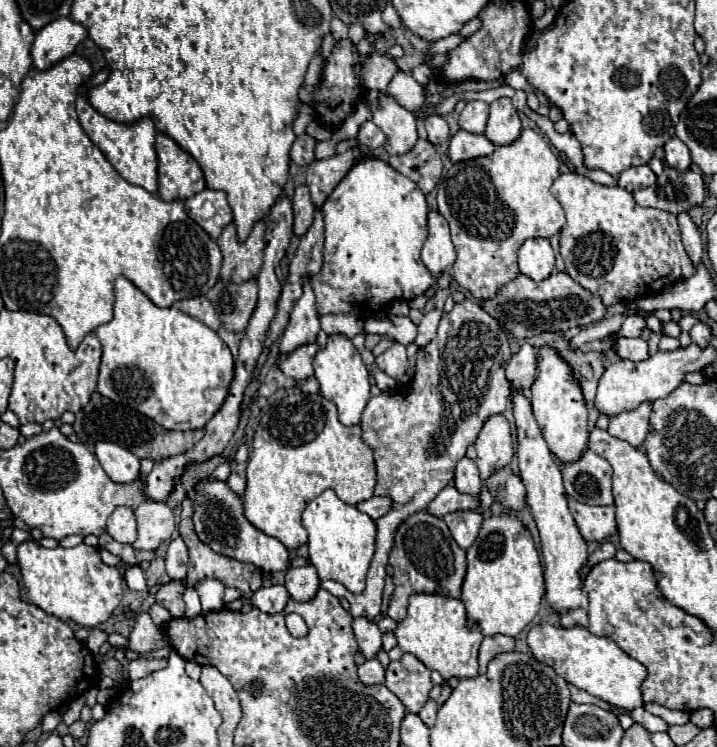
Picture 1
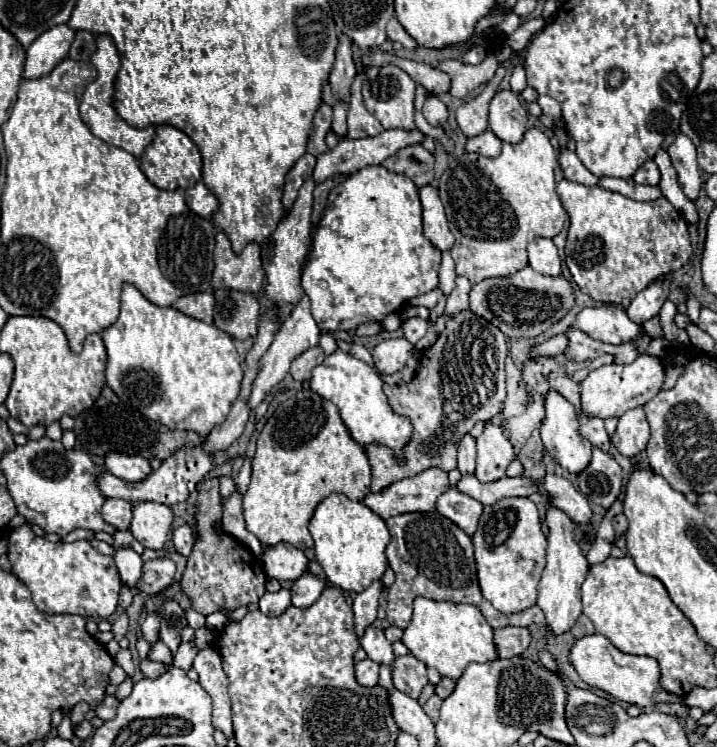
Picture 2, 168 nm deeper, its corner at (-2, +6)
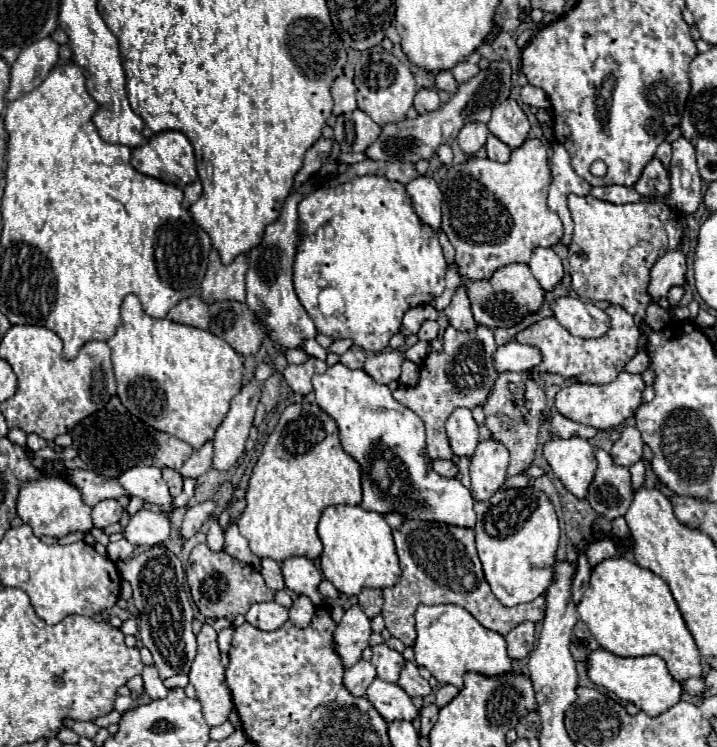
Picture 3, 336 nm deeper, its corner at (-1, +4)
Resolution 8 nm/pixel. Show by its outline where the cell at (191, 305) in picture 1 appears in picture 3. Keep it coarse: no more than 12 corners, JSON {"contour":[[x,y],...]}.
{"contour":[[190,296],[168,312],[188,326],[208,328],[208,304]]}

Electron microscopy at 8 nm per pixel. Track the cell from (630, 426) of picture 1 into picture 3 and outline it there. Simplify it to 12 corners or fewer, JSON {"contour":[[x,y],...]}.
{"contour":[[624,426],[610,456],[620,466],[642,458],[644,442],[636,426]]}

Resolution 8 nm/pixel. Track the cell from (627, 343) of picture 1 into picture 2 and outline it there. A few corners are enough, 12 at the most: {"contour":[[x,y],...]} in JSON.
{"contour":[[617,306],[583,308],[573,328],[621,344],[641,326]]}

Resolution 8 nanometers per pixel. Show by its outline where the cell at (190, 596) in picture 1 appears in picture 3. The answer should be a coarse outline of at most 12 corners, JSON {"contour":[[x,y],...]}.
{"contour":[[202,624],[190,684],[208,726],[234,704],[224,682],[216,630]]}

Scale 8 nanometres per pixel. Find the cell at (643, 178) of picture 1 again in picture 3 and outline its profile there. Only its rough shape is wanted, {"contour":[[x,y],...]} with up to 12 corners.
{"contour":[[654,158],[644,168],[634,190],[644,198],[664,198],[670,174]]}

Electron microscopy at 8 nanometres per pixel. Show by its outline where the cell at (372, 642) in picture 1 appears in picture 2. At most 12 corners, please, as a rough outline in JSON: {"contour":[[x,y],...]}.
{"contour":[[369,626],[361,638],[367,656],[391,666],[393,648],[381,628]]}

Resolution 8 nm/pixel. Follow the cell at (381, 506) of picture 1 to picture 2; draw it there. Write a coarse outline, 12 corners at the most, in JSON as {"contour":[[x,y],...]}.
{"contour":[[433,466],[365,498],[383,520],[433,512],[447,472]]}

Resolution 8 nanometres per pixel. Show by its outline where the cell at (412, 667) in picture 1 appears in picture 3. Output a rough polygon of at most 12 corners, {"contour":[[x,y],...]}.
{"contour":[[406,662],[398,686],[408,696],[428,696],[430,684]]}

